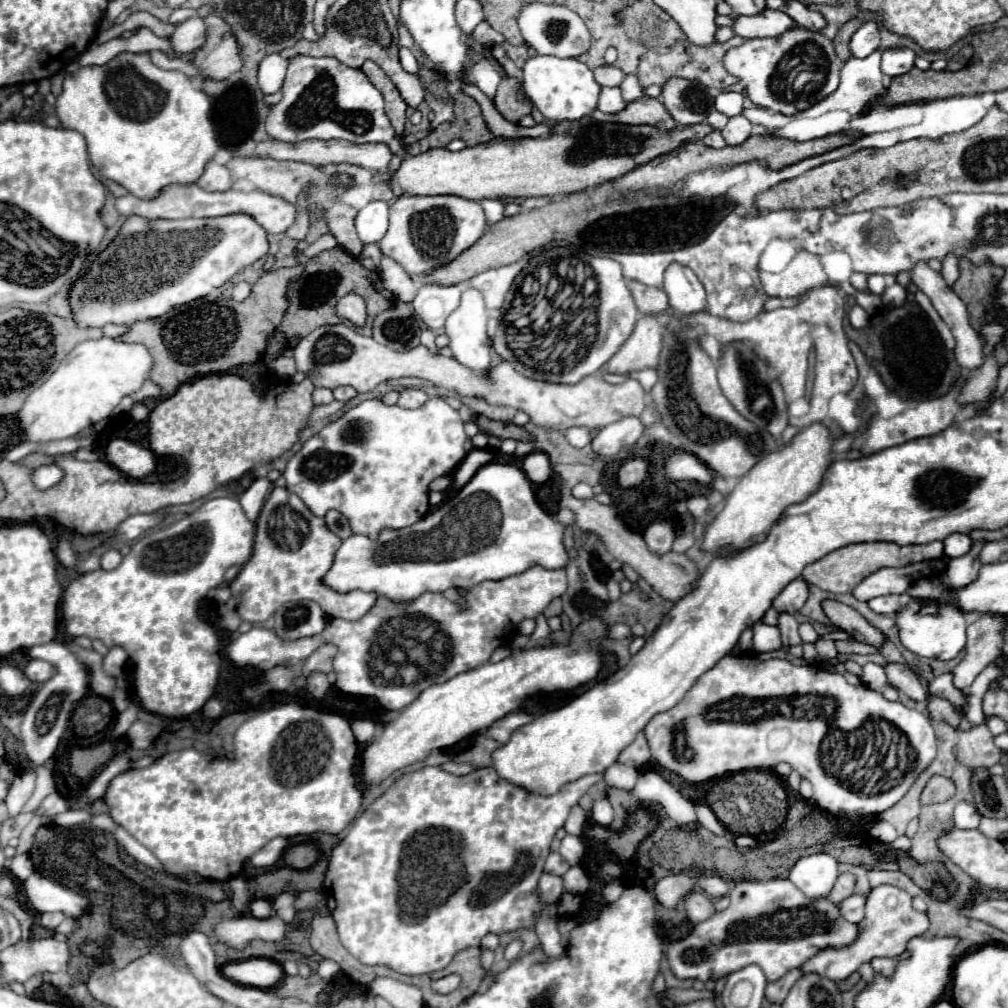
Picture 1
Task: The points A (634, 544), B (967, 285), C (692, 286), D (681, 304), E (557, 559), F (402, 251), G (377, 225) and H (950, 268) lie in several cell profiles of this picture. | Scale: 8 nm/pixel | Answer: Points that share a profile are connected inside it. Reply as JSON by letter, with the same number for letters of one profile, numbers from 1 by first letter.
{"A":1,"B":2,"C":3,"D":3,"E":4,"F":5,"G":6,"H":7}

